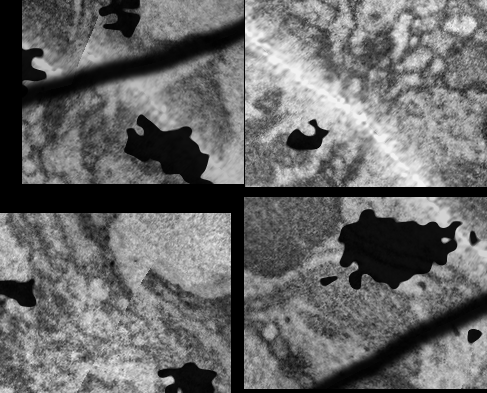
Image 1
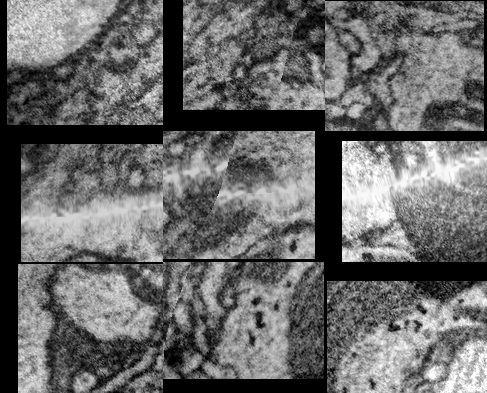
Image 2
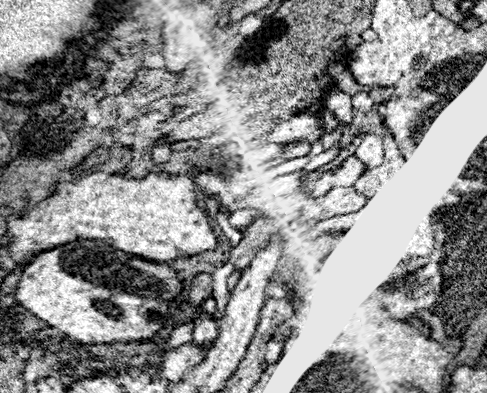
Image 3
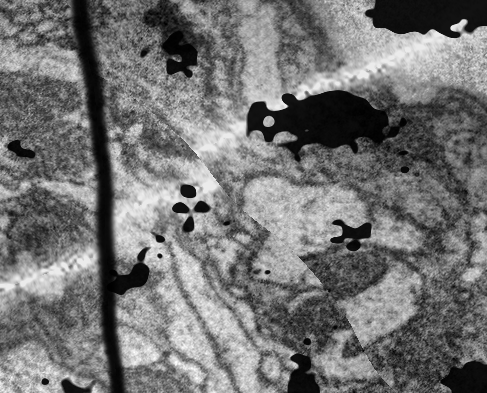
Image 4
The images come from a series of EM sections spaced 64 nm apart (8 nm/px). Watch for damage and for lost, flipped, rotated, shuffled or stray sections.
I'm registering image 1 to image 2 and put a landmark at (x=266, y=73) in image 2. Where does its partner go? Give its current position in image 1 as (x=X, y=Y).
(x=486, y=125)

